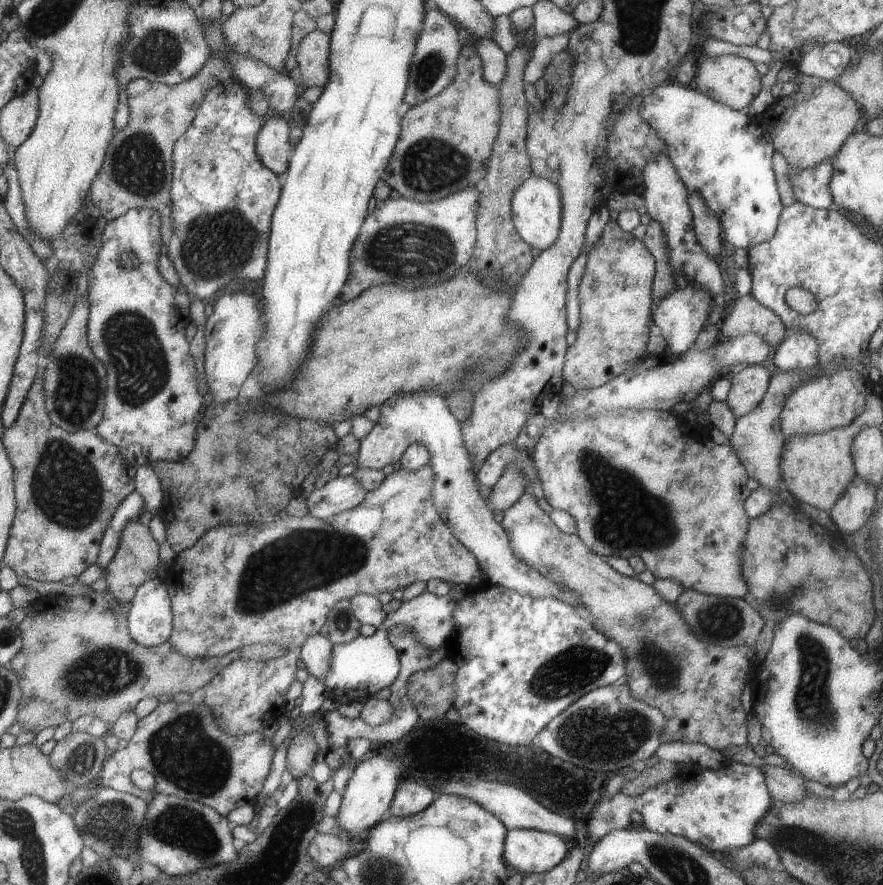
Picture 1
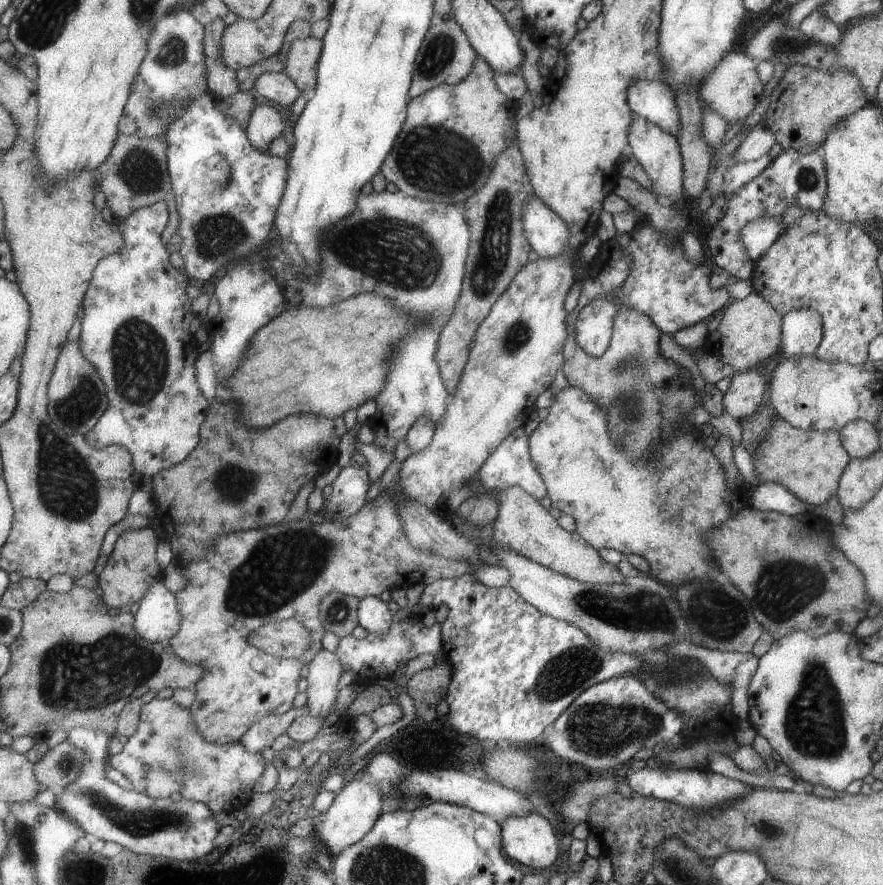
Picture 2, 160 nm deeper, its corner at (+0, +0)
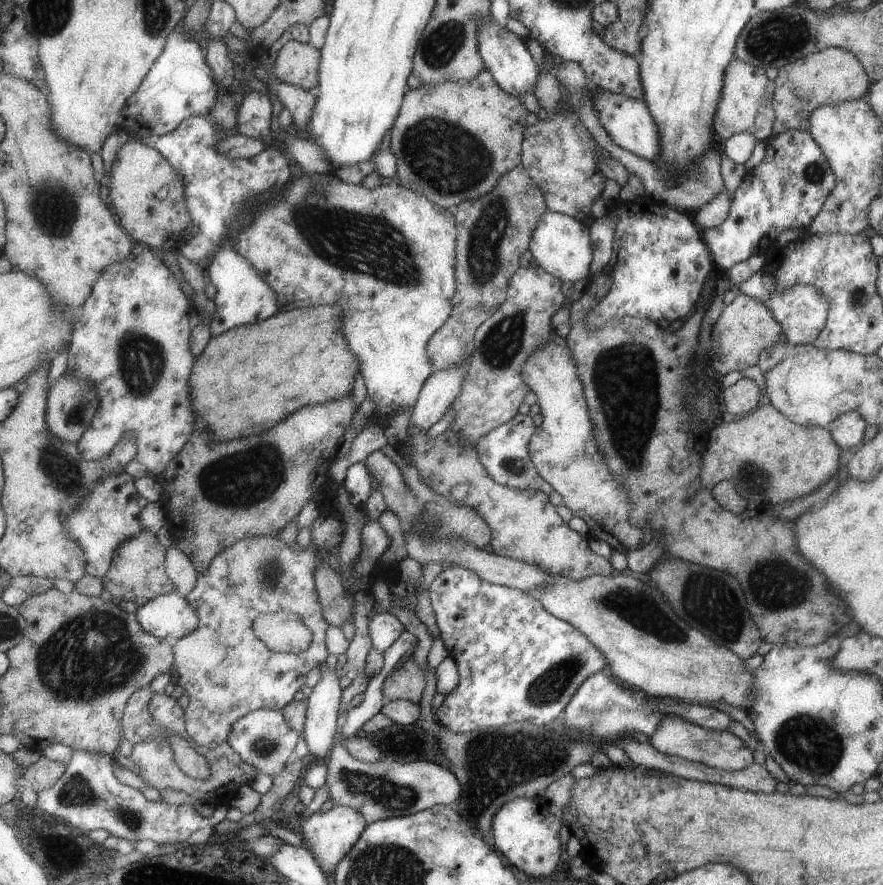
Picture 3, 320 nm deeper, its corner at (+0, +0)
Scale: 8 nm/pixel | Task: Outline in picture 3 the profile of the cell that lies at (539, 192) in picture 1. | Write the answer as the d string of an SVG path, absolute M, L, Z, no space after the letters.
M549 210L540 216L532 232L527 250L531 252L537 265L545 272L557 277L561 282L577 282L579 278L585 278L589 272L591 260L591 245L587 238L586 226L569 215L554 213Z

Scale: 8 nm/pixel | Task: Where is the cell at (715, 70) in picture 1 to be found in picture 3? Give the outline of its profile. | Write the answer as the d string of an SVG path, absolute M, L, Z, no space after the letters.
M732 57L728 70L724 72L724 84L720 90L720 100L717 103L713 132L717 133L722 143L734 138L738 134L749 133L757 140L773 137L772 124L774 110L772 96L775 94L775 84L769 80L760 68L745 64Z

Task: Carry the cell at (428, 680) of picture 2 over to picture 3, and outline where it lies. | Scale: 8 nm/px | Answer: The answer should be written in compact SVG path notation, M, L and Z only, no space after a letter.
M407 655L401 667L392 669L381 685L384 704L397 699L405 699L418 704L425 686L423 671Z

